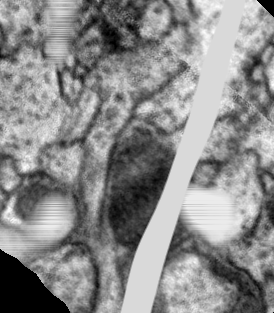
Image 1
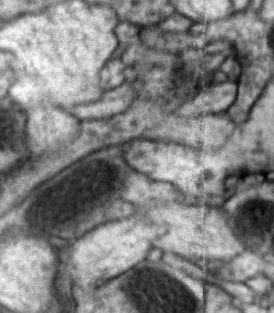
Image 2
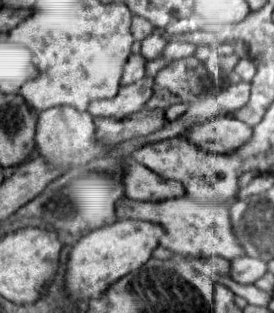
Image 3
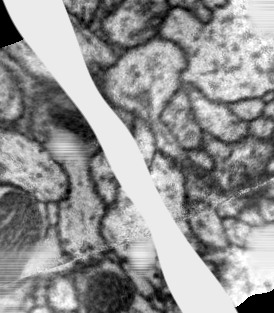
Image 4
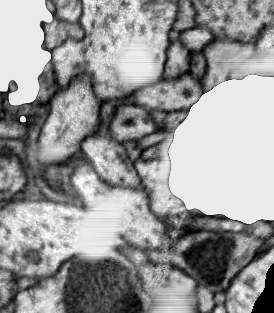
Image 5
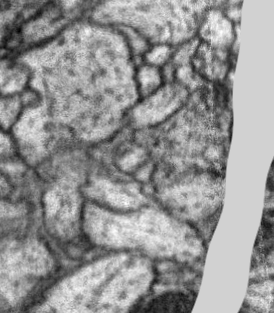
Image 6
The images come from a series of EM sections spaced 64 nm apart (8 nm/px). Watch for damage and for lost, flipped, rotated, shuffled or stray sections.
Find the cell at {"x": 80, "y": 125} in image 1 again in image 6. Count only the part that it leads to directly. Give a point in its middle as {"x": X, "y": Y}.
{"x": 164, "y": 103}

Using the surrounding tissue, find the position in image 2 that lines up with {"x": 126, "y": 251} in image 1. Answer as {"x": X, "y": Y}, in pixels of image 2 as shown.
{"x": 23, "y": 226}

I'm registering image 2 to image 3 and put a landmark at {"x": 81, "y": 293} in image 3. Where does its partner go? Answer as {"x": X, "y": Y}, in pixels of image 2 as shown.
{"x": 73, "y": 296}

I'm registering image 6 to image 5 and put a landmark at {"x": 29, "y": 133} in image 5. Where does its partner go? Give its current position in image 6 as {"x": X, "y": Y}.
{"x": 33, "y": 212}

